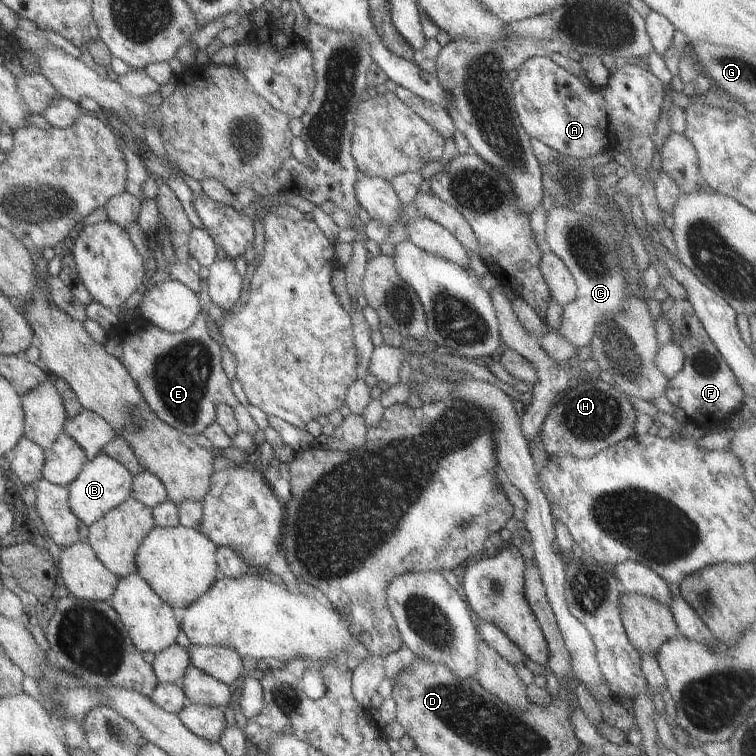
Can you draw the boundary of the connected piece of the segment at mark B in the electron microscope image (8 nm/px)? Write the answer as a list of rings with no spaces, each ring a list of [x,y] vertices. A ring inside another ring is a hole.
[[[102,453],[87,460],[78,476],[68,485],[70,510],[90,526],[109,510],[124,502],[132,492],[132,473],[121,463]]]

